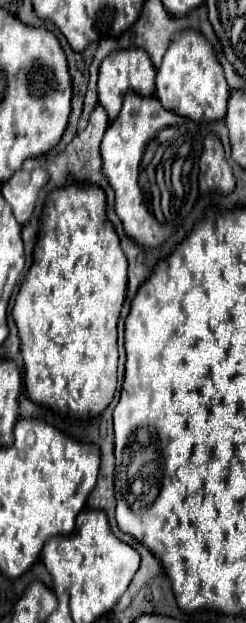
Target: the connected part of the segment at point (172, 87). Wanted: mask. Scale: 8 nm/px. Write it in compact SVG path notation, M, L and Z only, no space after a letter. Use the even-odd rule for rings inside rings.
M184 29L168 45L162 65L156 71L156 97L164 109L180 113L192 121L216 121L226 115L230 89L224 79L224 69L216 59L212 45L198 31Z

